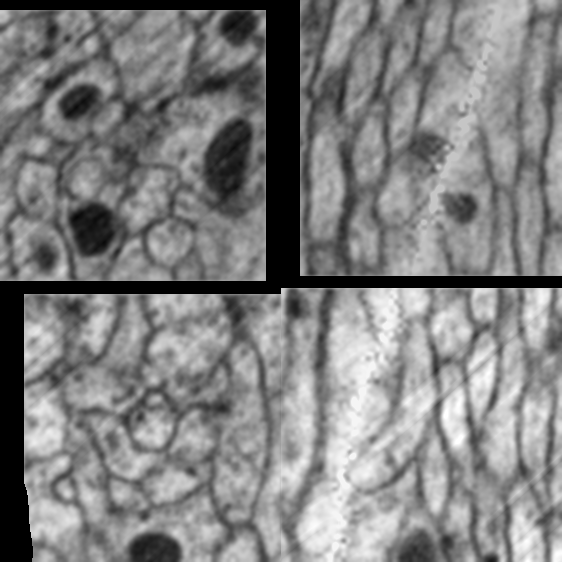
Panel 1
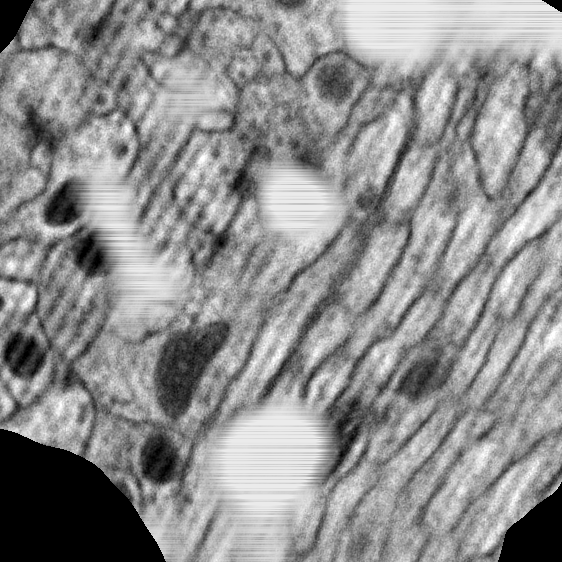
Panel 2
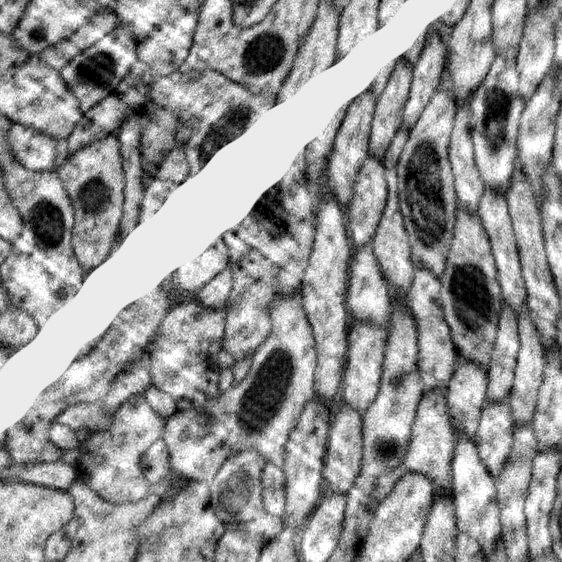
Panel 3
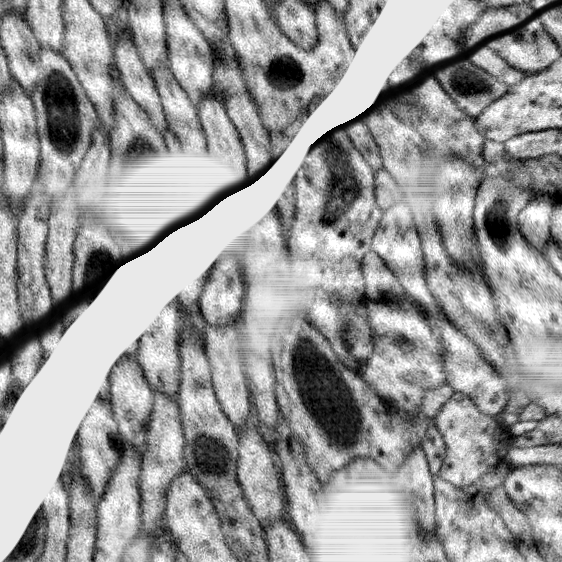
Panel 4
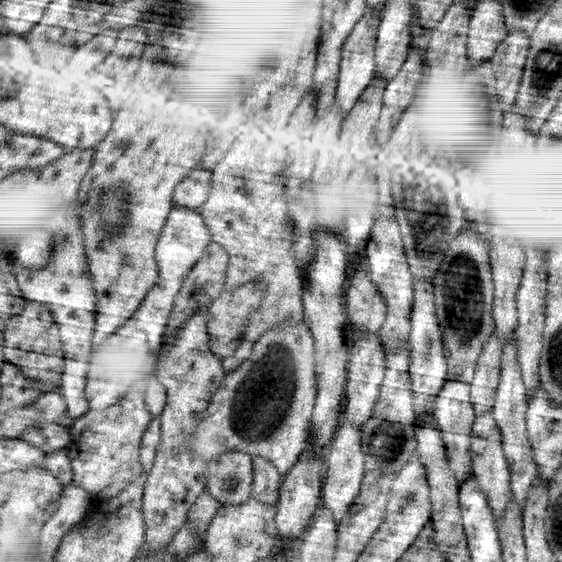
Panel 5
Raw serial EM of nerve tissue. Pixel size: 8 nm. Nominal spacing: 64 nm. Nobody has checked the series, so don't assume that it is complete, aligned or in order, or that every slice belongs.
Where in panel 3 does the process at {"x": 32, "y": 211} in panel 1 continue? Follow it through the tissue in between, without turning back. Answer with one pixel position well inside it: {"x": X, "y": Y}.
{"x": 37, "y": 151}

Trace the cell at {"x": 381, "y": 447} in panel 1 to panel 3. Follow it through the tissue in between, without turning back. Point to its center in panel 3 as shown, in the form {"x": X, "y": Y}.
{"x": 434, "y": 442}

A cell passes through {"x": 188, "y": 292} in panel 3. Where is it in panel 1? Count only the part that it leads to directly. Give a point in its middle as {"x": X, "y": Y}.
{"x": 170, "y": 242}

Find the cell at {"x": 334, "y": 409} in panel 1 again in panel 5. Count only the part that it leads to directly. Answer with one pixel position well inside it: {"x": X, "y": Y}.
{"x": 346, "y": 460}

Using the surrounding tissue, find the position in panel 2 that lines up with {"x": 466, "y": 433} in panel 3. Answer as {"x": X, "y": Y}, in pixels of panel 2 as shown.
{"x": 498, "y": 255}

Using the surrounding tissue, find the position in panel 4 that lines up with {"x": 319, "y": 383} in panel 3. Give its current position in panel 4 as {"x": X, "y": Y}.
{"x": 270, "y": 383}

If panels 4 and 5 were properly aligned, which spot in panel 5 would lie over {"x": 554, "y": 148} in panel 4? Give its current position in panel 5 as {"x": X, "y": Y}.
{"x": 17, "y": 160}

